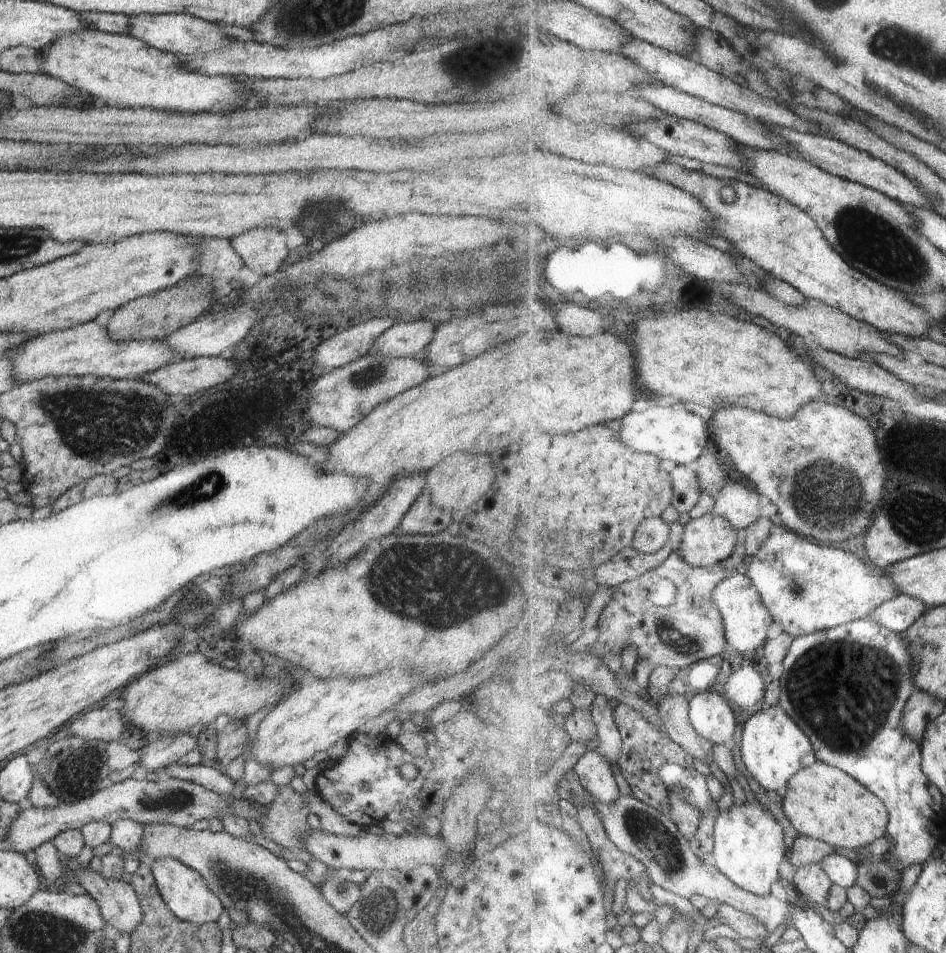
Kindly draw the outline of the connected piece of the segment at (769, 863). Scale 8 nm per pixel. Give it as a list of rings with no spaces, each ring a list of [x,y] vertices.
[[[755,799],[741,806],[735,804],[718,817],[715,830],[714,863],[744,890],[766,896],[780,881],[780,866],[788,858],[784,828],[764,802]]]

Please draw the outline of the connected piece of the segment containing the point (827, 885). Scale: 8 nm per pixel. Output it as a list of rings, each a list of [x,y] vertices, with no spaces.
[[[821,863],[808,864],[797,869],[794,877],[794,883],[797,890],[803,893],[809,903],[813,905],[826,905],[830,898],[830,890],[832,890],[831,875]]]

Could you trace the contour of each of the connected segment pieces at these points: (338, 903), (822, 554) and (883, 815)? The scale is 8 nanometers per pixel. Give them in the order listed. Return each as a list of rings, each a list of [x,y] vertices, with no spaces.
[[[328,867],[328,872],[316,880],[320,894],[324,900],[338,911],[338,914],[347,916],[356,900],[362,894],[362,885],[358,885],[348,879],[351,873],[349,869],[334,869]]]
[[[790,528],[778,530],[753,556],[748,568],[747,575],[764,596],[775,621],[784,624],[793,637],[870,618],[880,606],[904,595],[888,569],[877,571],[880,566],[864,555],[844,552],[829,545],[820,546],[816,542]]]
[[[820,760],[814,766],[800,770],[789,782],[784,795],[784,811],[800,834],[830,843],[838,849],[853,851],[874,844],[882,836],[887,837],[888,825],[891,824],[891,812],[879,795],[867,786],[862,786],[862,782],[846,770]]]

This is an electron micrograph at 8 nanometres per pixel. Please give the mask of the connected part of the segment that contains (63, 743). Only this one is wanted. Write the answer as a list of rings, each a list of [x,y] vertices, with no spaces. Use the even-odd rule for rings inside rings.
[[[70,736],[60,740],[60,748],[62,750],[58,754],[48,756],[50,754],[50,746],[48,746],[46,756],[40,760],[34,772],[35,776],[48,786],[48,790],[56,798],[60,798],[60,802],[76,804],[78,800],[113,784],[113,781],[108,779],[111,770],[108,766],[106,743],[98,740],[85,741],[77,736]]]

